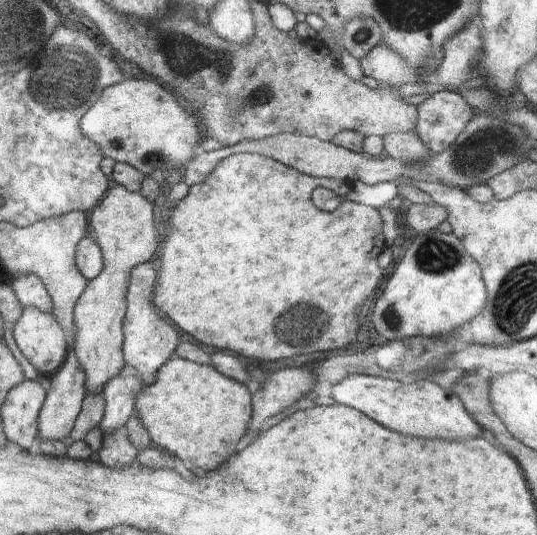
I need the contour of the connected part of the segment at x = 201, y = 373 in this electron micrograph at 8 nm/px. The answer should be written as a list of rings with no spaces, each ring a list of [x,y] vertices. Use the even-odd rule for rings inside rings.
[[[177,356],[161,367],[156,375],[156,382],[142,385],[140,391],[134,395],[134,412],[137,413],[141,426],[145,427],[154,446],[183,461],[194,473],[197,469],[209,473],[213,469],[221,468],[223,463],[229,465],[233,462],[237,444],[247,435],[252,416],[251,395],[246,386],[223,375],[211,365],[193,363]]]

